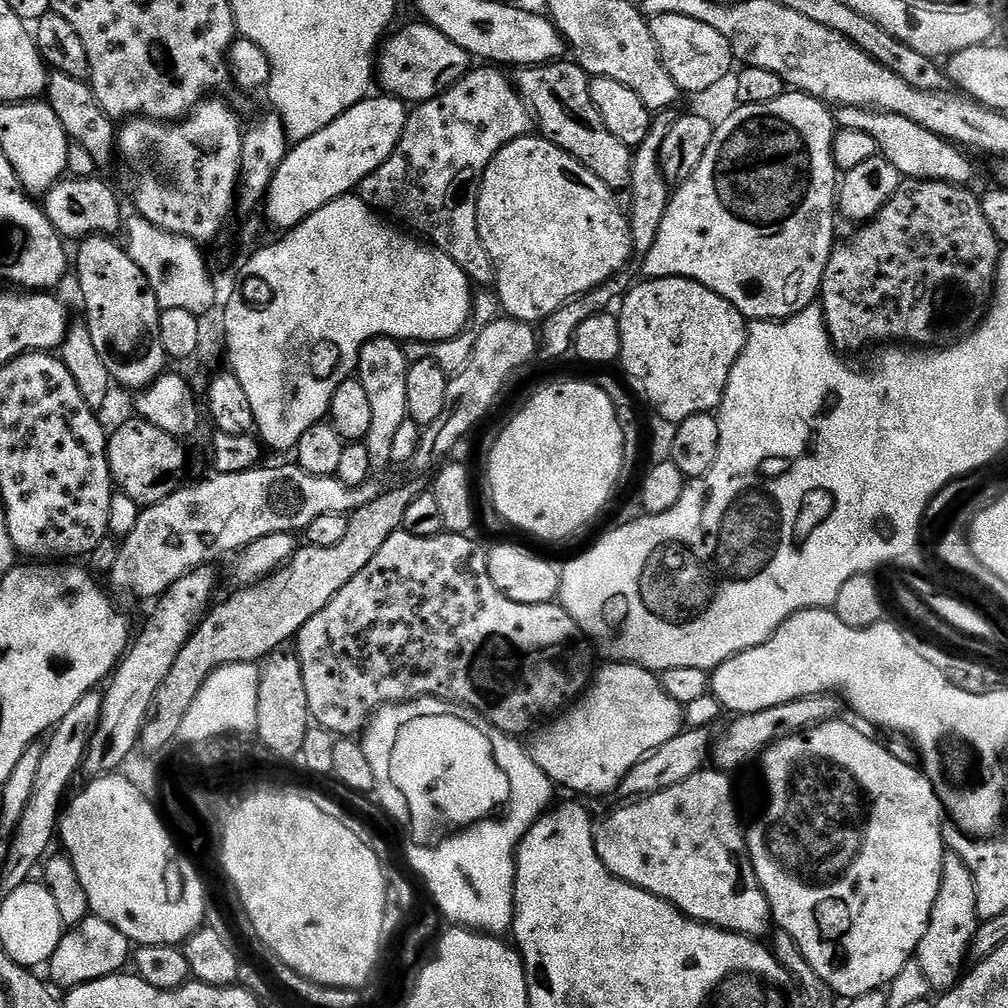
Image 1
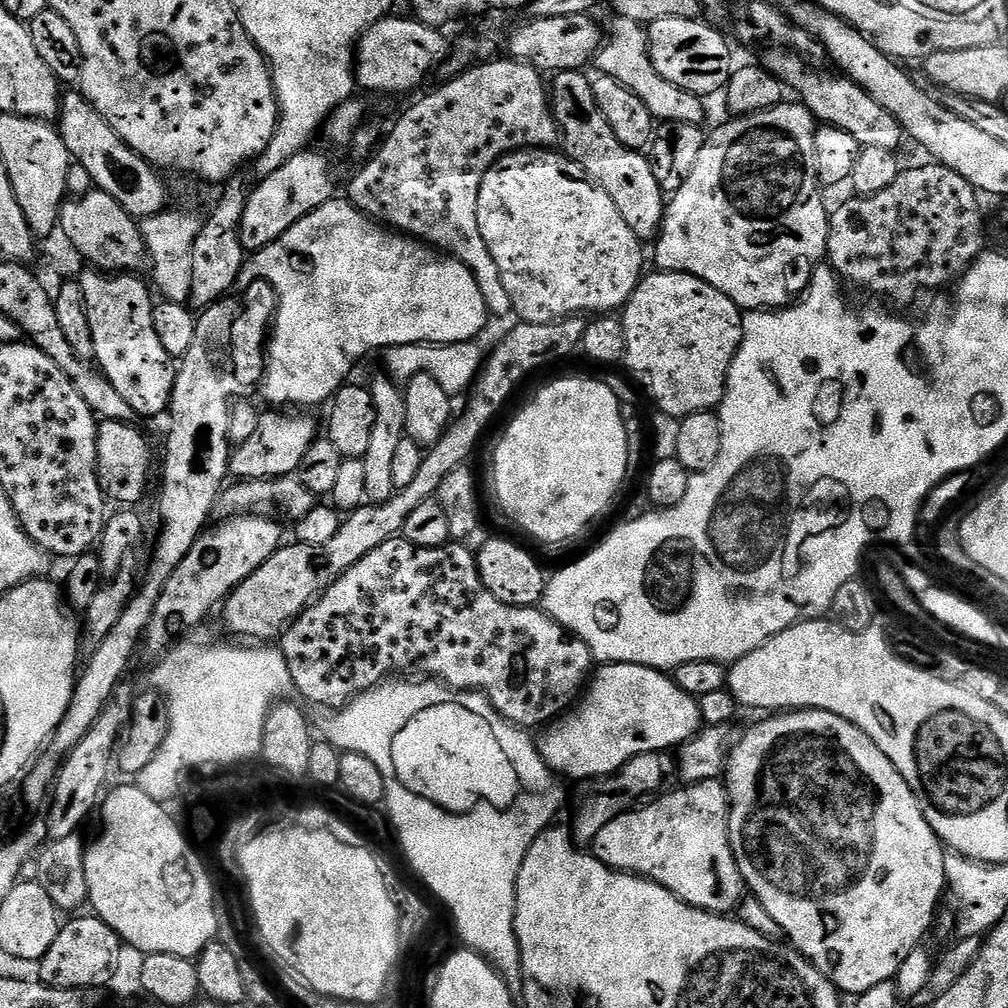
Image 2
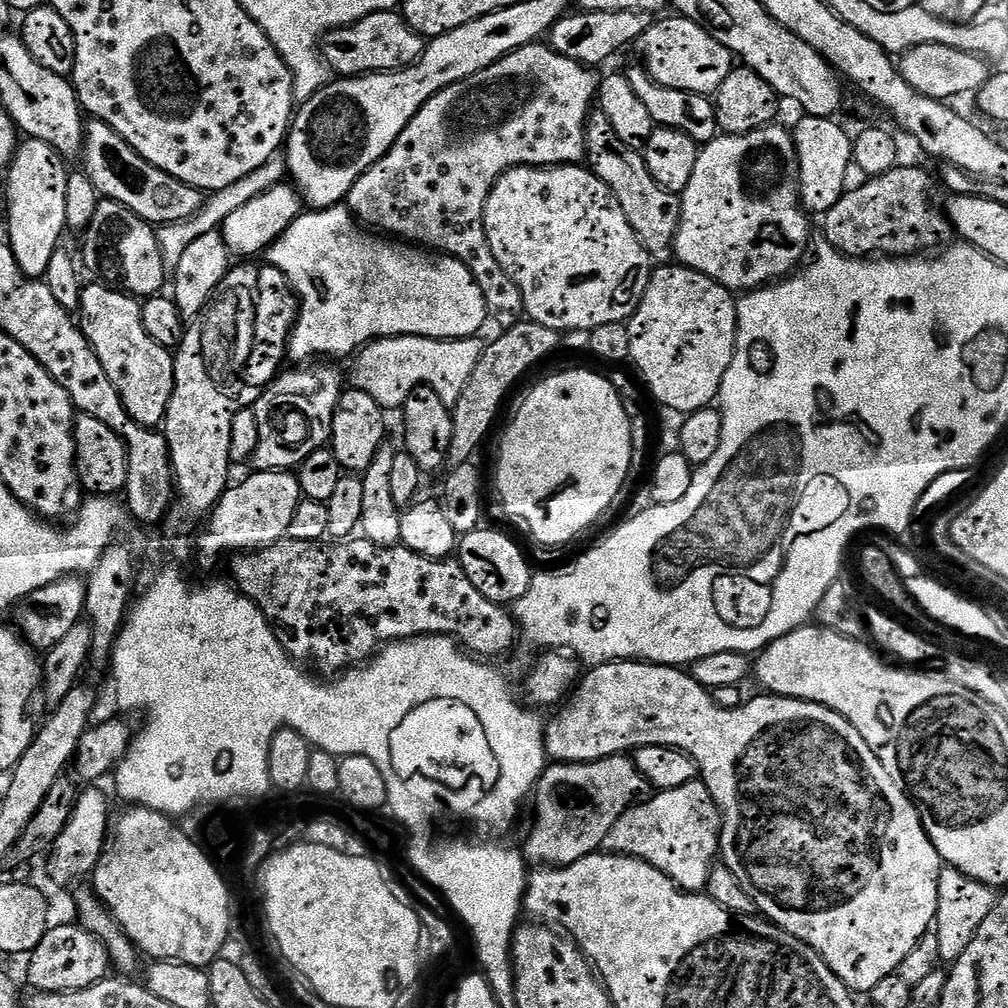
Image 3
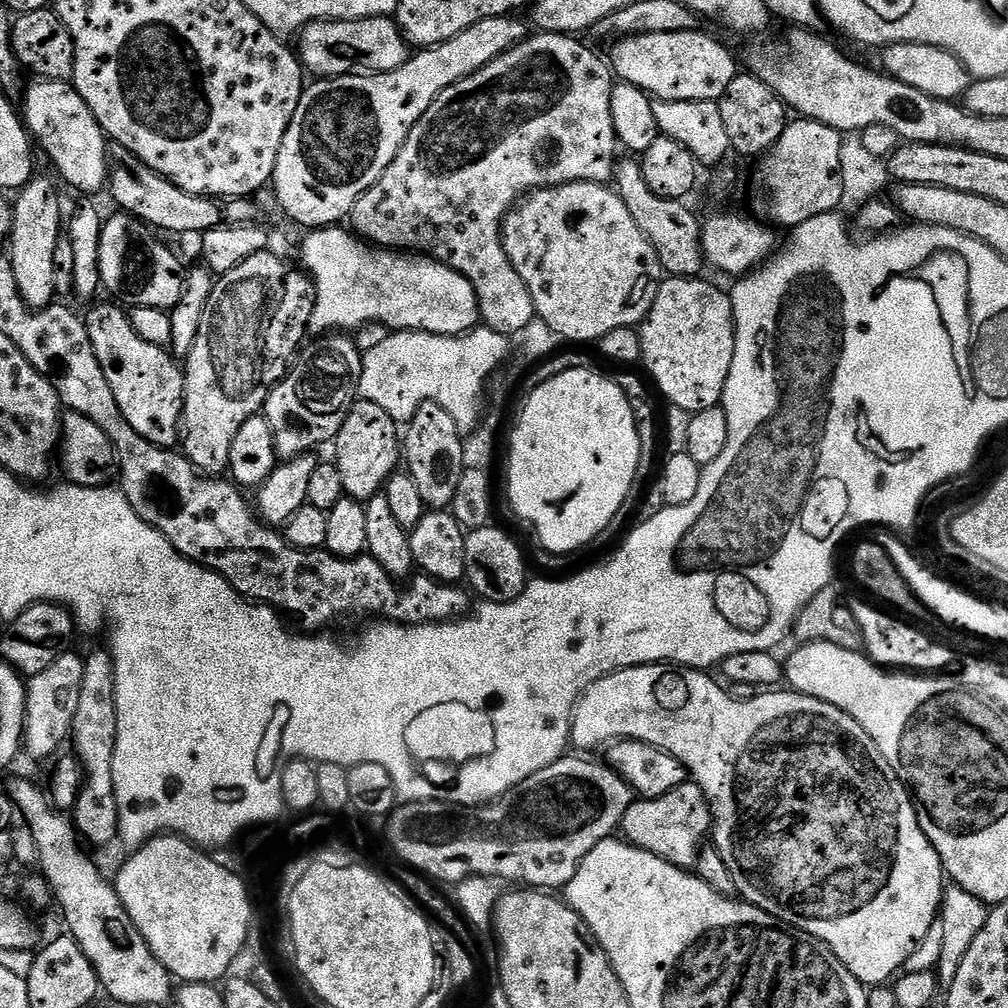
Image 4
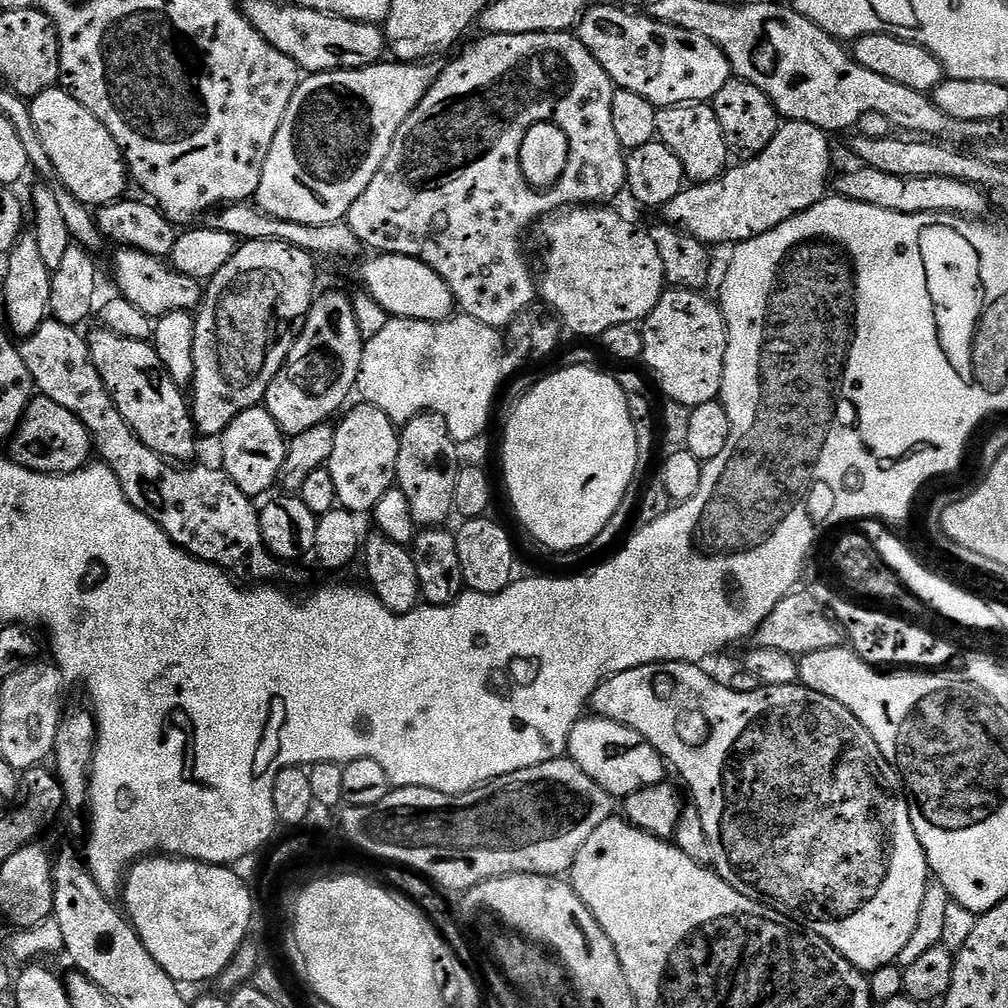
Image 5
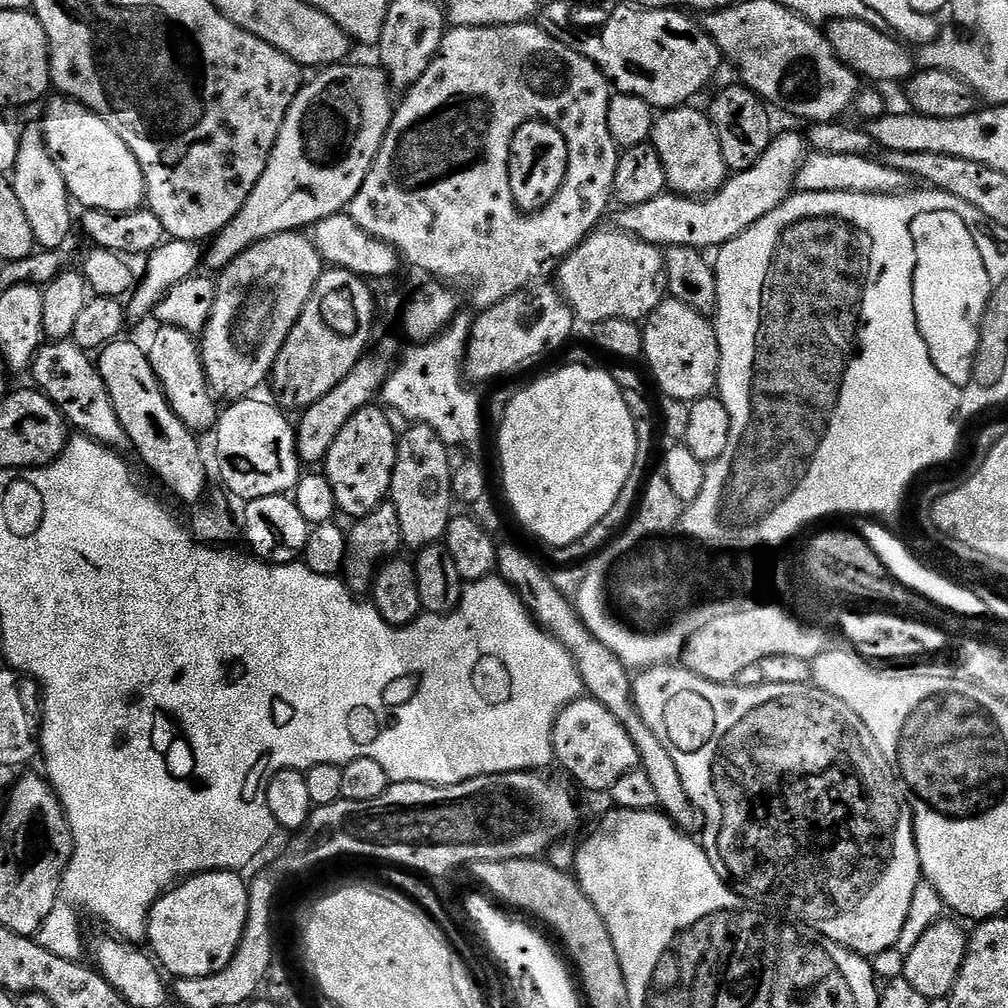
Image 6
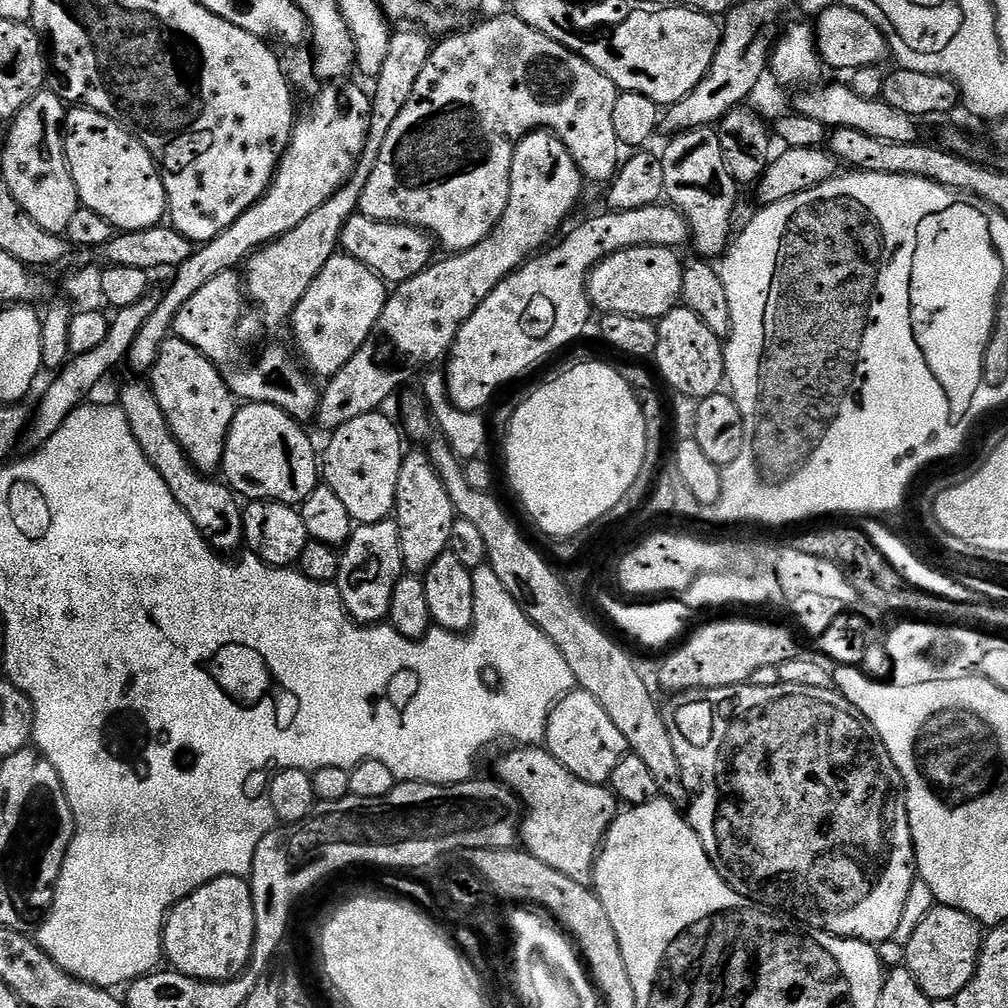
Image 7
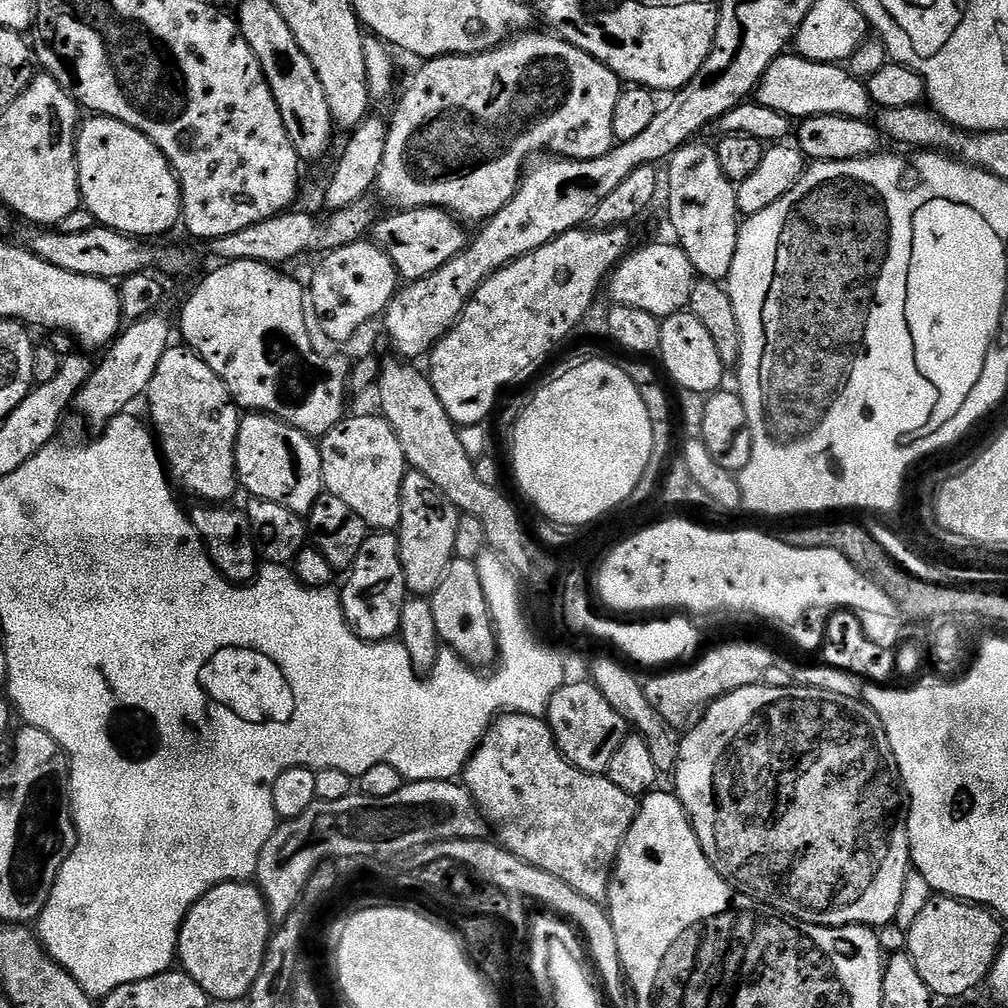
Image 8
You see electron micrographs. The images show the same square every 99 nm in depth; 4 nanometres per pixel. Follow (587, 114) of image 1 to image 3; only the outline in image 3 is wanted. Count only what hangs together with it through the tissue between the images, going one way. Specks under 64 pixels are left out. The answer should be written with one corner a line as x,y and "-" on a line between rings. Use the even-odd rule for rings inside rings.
599,110
589,112
588,124
584,129
587,167
602,182
606,182
606,186
610,186
614,198
618,198
618,206
622,206
622,214
626,214
626,222
634,226
634,234
638,234
642,246
646,246
646,254
650,254
652,261
660,266
673,263
680,225
680,196
667,192
658,186
658,182
654,182
654,178
650,178
643,155
618,139
606,114

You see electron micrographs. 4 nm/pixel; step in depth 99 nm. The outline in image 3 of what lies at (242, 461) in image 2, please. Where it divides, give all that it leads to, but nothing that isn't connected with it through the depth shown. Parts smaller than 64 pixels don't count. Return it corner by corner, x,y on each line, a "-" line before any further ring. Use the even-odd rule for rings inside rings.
324,362
321,368
312,368
316,366
296,366
293,372
289,370
281,371
277,380
264,391
264,393
258,398
258,402
254,405
254,411
258,418
258,446
254,454
252,455
250,464
257,472
286,472
289,470
299,469
302,462
306,462
306,458
310,458
310,454
314,454
314,450
325,447
332,439
332,423
334,422
334,410
338,406
340,401
340,393
345,391
346,388
346,376
339,372
336,368
331,368
331,363

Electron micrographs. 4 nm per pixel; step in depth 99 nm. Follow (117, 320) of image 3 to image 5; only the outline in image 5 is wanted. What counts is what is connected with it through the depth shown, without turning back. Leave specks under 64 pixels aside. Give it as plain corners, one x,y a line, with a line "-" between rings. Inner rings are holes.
97,327
97,332
87,333
86,339
90,358
116,404
118,414
154,454
172,462
192,462
196,456
198,433
192,420
192,409
185,393
170,378
162,358
158,358
155,347
147,340
122,338

